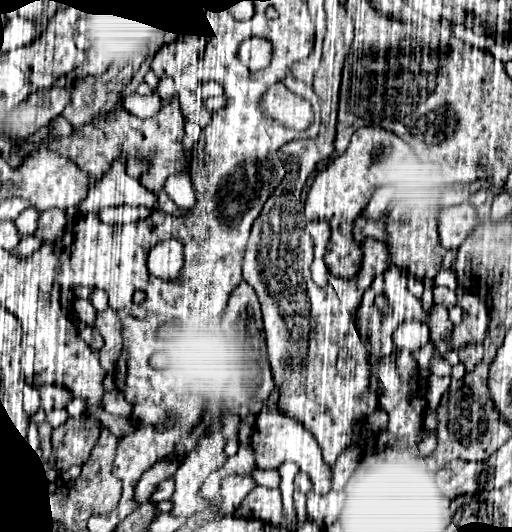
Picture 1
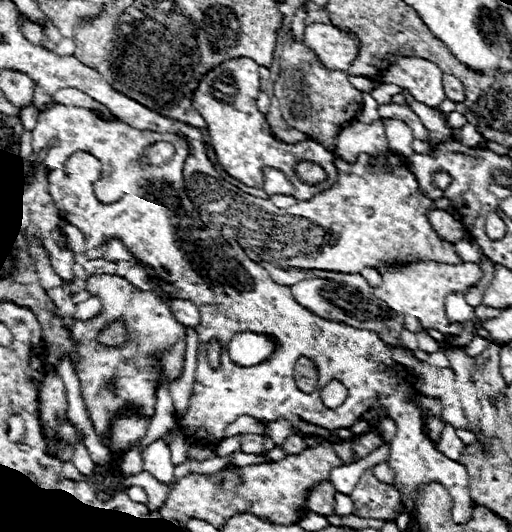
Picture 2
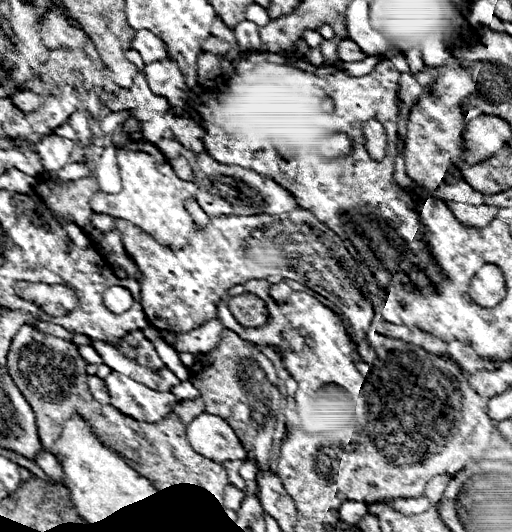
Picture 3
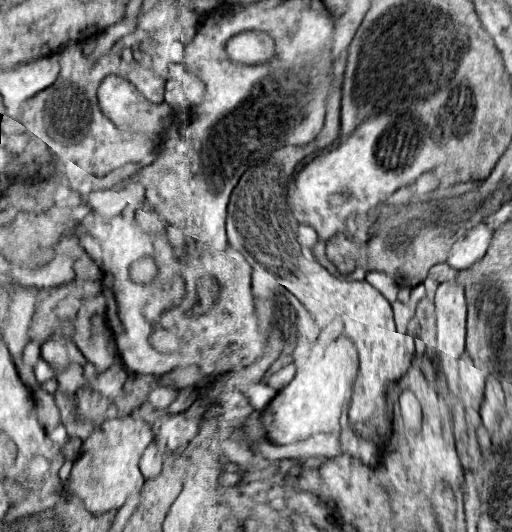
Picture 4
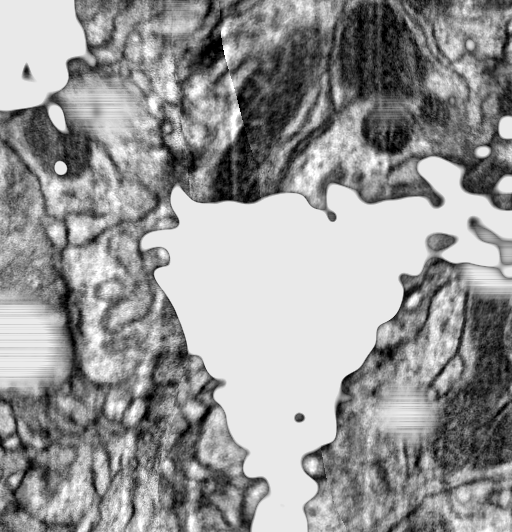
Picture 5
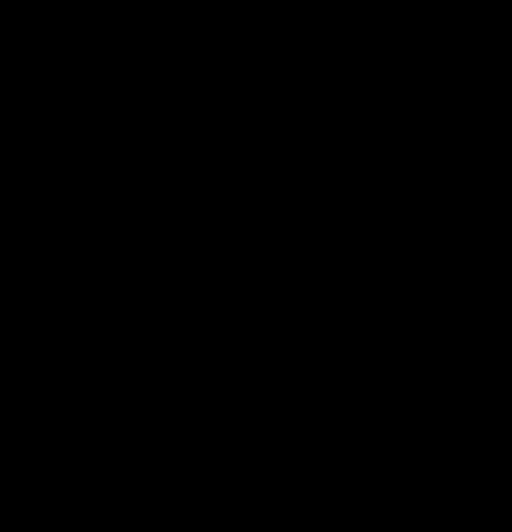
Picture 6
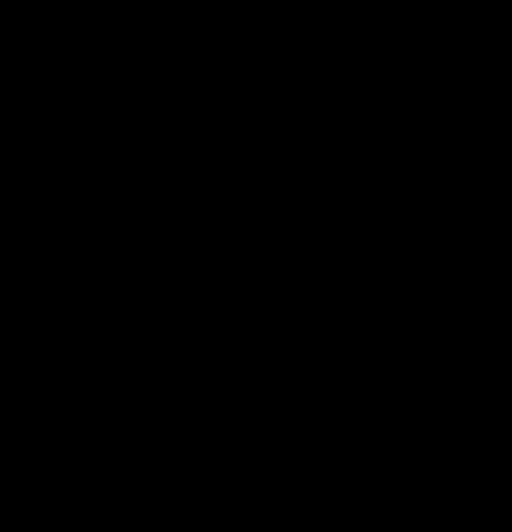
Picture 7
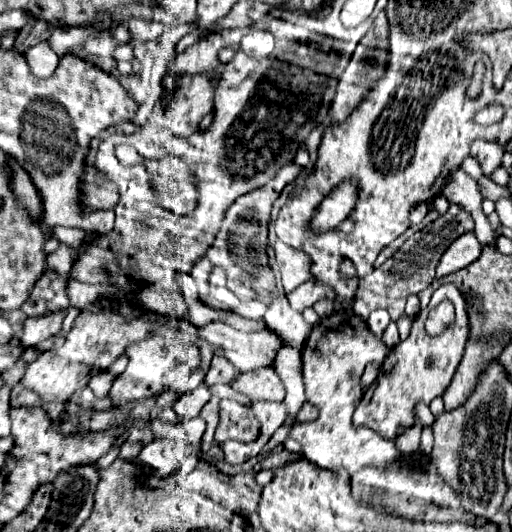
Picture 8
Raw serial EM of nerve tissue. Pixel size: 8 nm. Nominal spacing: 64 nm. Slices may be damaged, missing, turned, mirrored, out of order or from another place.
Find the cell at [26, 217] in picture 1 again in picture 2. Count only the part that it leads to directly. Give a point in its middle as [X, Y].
[157, 459]

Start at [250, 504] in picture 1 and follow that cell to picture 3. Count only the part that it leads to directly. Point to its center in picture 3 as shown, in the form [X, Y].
[52, 151]

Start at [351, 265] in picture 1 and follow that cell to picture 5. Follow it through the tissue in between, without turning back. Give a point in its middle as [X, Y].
[340, 171]

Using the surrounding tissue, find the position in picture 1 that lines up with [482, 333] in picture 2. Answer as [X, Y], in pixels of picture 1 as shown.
[271, 506]

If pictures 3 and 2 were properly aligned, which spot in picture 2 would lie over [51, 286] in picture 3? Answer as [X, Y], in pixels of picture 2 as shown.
[509, 189]

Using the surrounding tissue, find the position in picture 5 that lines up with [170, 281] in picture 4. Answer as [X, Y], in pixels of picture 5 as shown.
[138, 297]

